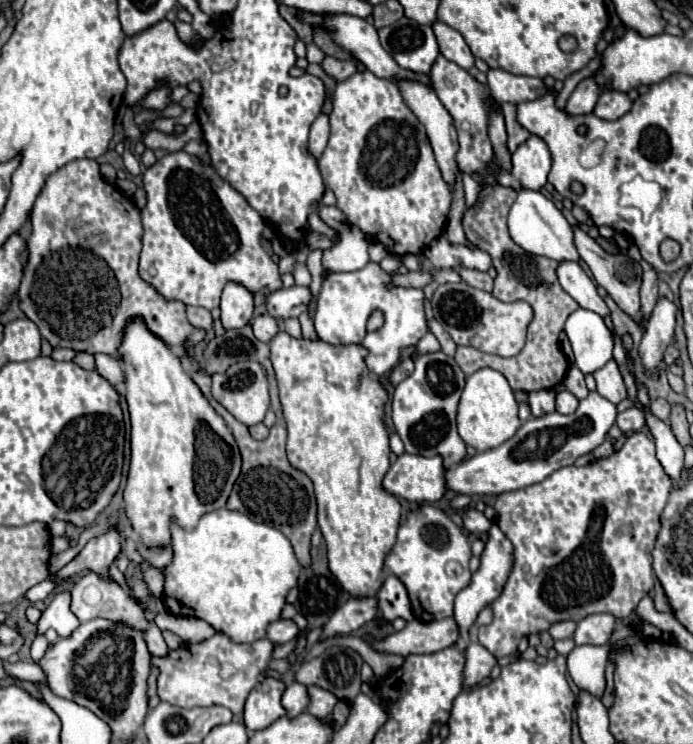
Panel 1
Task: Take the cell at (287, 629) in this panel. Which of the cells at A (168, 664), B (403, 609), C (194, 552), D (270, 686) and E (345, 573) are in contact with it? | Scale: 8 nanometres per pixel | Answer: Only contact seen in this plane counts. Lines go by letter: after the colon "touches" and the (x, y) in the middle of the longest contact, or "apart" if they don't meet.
A: touches (269, 640)
B: apart
C: touches (269, 624)
D: apart
E: apart

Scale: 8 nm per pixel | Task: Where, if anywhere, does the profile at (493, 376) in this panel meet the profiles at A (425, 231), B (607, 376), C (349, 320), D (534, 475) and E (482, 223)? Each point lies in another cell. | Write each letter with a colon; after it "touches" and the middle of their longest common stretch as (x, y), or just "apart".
A: apart
B: apart
C: apart
D: touches (502, 442)
E: touches (495, 370)

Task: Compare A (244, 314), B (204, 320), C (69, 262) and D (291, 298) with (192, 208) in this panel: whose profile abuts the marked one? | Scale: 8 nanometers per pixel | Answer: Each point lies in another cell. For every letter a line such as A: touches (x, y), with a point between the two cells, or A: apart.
A: touches (237, 284)
B: touches (199, 306)
C: touches (142, 278)
D: touches (275, 290)

